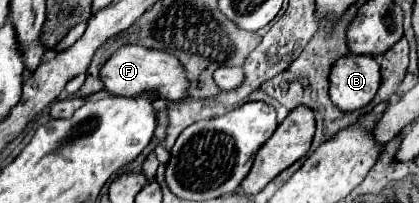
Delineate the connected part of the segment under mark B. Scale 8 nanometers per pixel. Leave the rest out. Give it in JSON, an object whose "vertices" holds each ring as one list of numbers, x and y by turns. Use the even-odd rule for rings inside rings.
{"vertices":[[345,56,337,60,331,72,331,100,341,112,353,112,367,106,379,86,381,68,373,56]]}

